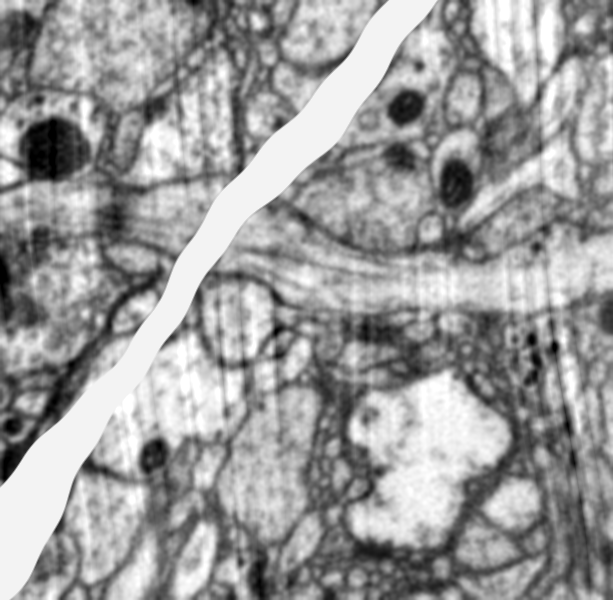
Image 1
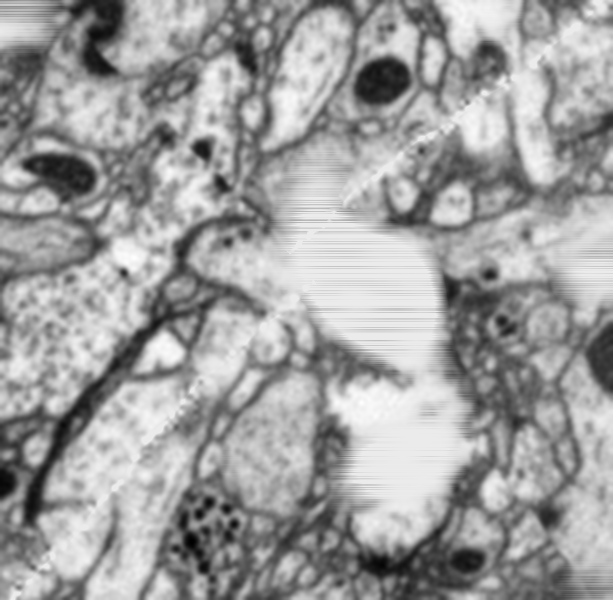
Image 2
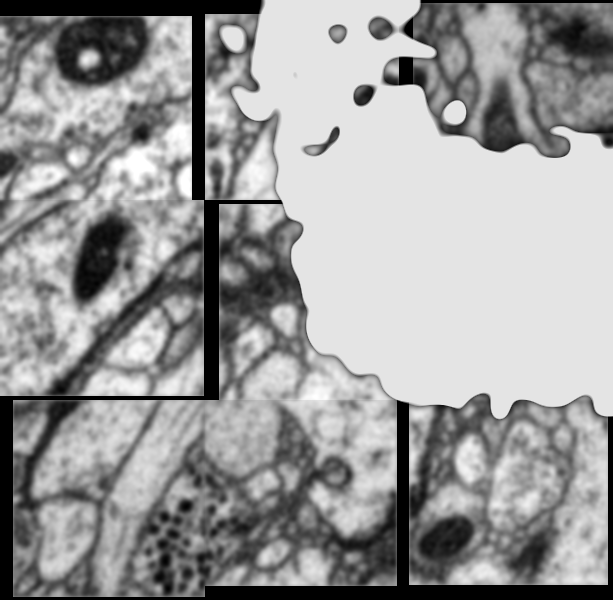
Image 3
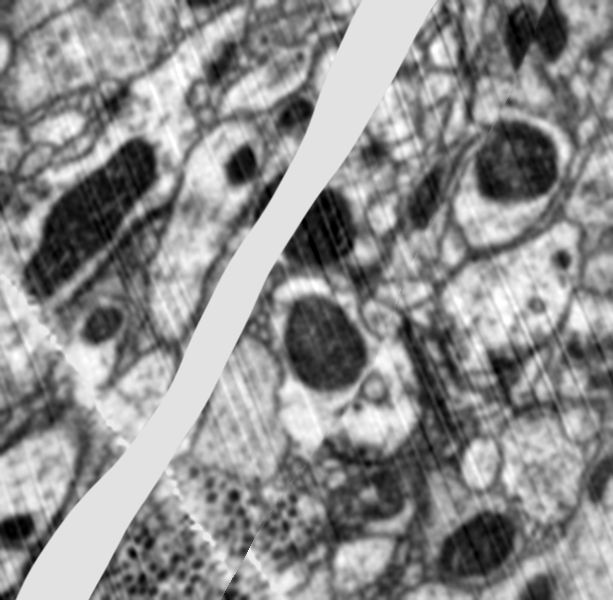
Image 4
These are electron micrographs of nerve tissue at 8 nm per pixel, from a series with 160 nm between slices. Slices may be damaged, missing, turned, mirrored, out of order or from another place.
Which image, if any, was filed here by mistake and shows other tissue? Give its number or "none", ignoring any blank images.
none

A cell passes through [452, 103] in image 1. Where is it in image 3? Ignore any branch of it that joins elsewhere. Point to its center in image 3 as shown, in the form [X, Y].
[453, 54]

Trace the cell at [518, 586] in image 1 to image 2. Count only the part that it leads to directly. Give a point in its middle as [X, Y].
[534, 477]

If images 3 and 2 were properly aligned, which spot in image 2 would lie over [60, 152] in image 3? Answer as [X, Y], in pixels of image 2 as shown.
[79, 157]

